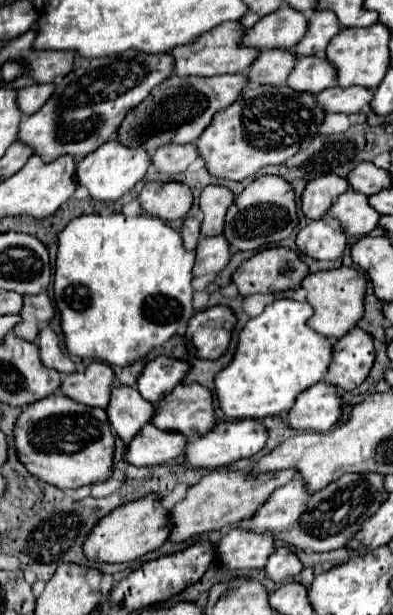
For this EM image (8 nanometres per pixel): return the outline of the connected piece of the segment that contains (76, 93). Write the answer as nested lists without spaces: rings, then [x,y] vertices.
[[[125,51],[99,59],[77,57],[73,69],[55,87],[51,99],[47,99],[47,103],[37,111],[43,115],[33,113],[23,117],[17,141],[29,145],[45,163],[61,155],[71,155],[75,161],[83,159],[103,143],[117,137],[117,127],[123,117],[139,105],[155,85],[165,81],[171,69],[173,61],[167,53],[147,55],[139,51]]]

